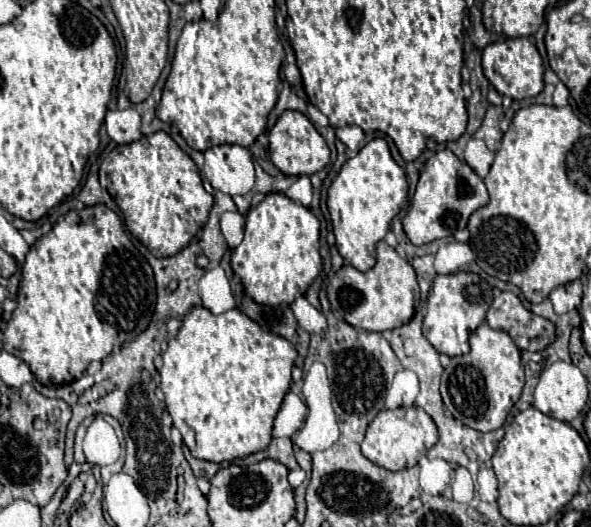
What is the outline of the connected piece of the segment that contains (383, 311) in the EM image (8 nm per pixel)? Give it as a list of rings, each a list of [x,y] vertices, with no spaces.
[[[379,241],[377,263],[365,273],[357,271],[351,265],[343,265],[329,281],[327,297],[331,307],[339,311],[349,325],[365,331],[387,331],[411,321],[417,301],[413,289],[418,286],[413,265],[385,241]]]

